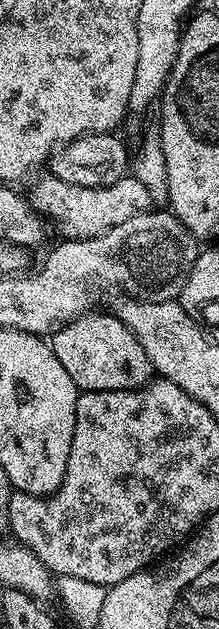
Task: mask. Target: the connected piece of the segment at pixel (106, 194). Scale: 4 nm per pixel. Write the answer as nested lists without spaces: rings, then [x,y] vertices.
[[[44,175],[32,187],[29,200],[40,217],[59,224],[64,238],[77,241],[84,241],[87,237],[99,237],[152,208],[151,196],[145,183],[141,183],[133,175],[122,177],[117,183],[105,187],[77,187],[73,183],[65,183],[56,177]]]

